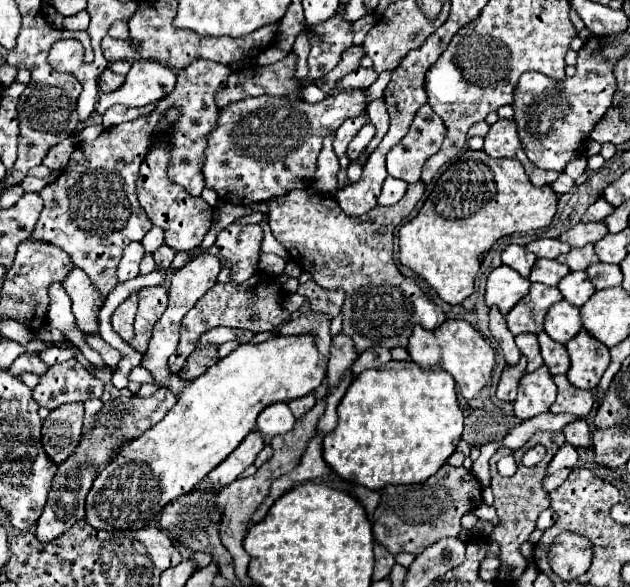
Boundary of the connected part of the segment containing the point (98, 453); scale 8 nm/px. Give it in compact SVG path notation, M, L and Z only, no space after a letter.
M159 388L153 396L149 398L115 398L111 402L105 402L105 412L99 412L97 428L93 428L87 436L83 436L81 444L77 446L77 452L65 460L53 478L53 488L49 492L49 502L37 520L35 526L35 536L41 542L51 542L57 536L61 536L65 530L69 530L77 520L85 518L85 496L91 490L91 484L97 476L97 470L105 468L111 462L111 450L117 448L121 440L133 440L141 436L145 430L155 426L163 416L173 408L177 402L177 394L165 388Z

